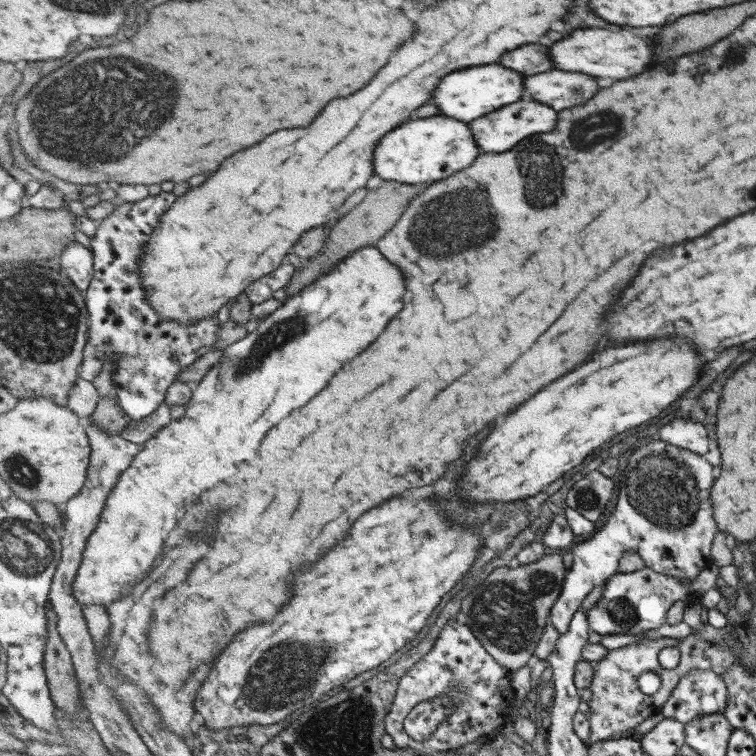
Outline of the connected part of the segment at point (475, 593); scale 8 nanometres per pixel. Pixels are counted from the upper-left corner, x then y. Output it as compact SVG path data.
M559 552L516 568L497 567L458 604L458 611L467 616L466 625L472 627L489 654L515 673L535 656L568 570Z

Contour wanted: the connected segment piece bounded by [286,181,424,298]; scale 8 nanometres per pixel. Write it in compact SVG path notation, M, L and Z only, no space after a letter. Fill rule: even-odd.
M384 181L377 188L370 188L368 196L354 206L348 213L344 214L333 226L328 235L330 247L325 253L306 261L303 270L297 269L295 275L286 286L289 298L303 290L306 286L313 284L321 275L329 272L335 264L354 253L356 250L373 249L403 216L409 208L410 202L422 194L424 186L406 185L397 181Z

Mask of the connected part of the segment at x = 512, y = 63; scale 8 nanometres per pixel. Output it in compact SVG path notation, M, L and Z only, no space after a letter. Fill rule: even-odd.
M543 41L523 45L520 49L505 54L499 63L526 76L555 69L550 43Z

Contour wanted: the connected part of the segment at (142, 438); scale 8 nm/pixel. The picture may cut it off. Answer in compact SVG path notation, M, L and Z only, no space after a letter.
M163 402L153 414L147 418L136 420L125 430L121 430L119 437L143 446L155 433L159 432L171 420L170 407Z

